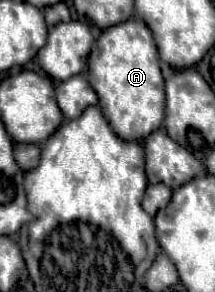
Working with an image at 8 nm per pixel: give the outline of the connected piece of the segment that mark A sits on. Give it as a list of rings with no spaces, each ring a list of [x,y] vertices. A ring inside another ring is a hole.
[[[129,19],[101,33],[89,55],[87,81],[99,95],[103,115],[123,141],[143,141],[149,133],[161,127],[165,111],[165,85],[153,35],[143,21]]]

